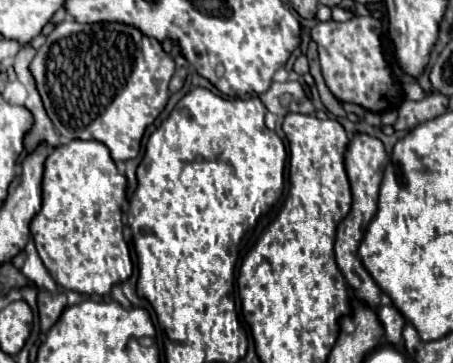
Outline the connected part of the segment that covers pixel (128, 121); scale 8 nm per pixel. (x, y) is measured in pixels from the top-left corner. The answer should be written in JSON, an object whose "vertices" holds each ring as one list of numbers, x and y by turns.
{"vertices":[[63,20,47,36,47,42,37,50,37,56,31,62,31,74,37,82,37,90,57,132,69,140,81,138,103,142,115,162,131,160,139,154,145,128,153,124,153,120,167,104,167,86,173,72,175,62,171,54,163,50,159,40,149,38,135,26,121,22,79,24,77,20]]}

